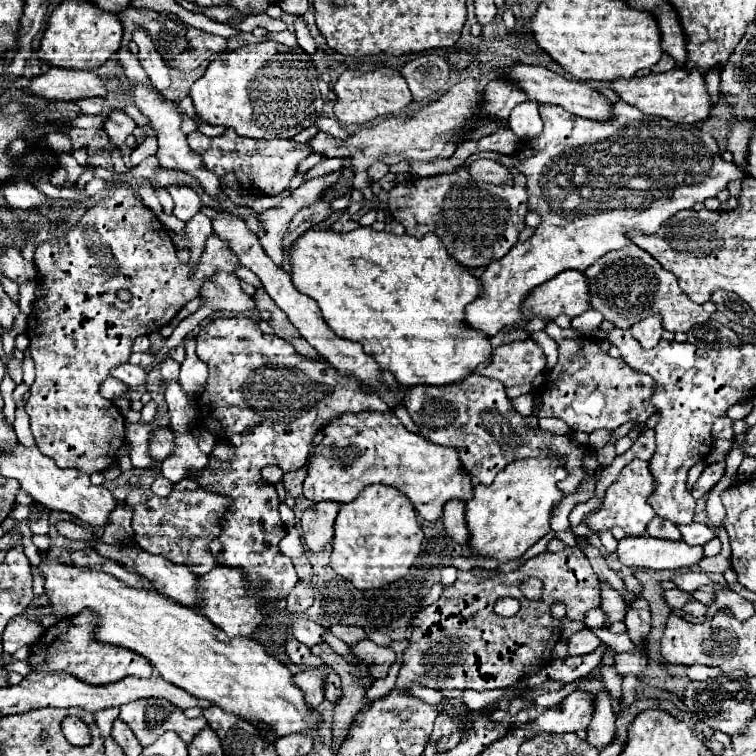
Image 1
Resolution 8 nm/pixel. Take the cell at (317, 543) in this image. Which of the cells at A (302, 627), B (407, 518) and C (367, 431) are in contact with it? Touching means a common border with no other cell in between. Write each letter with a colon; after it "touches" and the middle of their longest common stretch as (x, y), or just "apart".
A: apart
B: touches (334, 524)
C: touches (329, 500)

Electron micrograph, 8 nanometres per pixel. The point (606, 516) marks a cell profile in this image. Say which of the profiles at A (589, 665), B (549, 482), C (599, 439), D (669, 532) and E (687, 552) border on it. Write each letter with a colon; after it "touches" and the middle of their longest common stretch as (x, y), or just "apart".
A: apart
B: apart
C: apart
D: touches (648, 523)
E: touches (636, 535)

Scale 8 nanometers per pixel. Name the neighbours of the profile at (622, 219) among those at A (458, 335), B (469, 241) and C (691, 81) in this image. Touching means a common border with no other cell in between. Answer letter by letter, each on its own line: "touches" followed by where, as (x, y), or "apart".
A: touches (465, 309)
B: touches (526, 191)
C: touches (657, 116)

